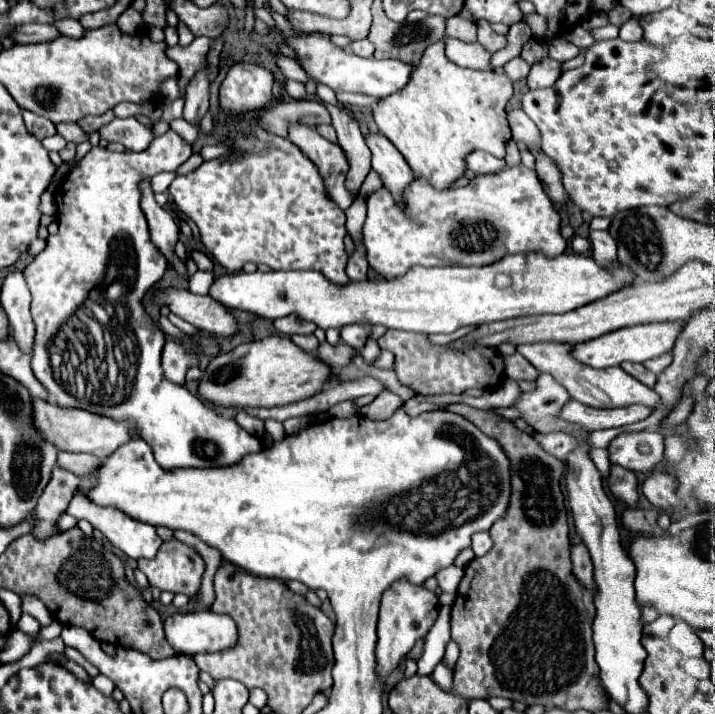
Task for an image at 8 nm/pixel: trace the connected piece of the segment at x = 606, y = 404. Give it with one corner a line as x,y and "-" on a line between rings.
534,343
534,345
520,345
516,347
518,353
522,353
540,373
550,373
568,393
572,399
598,409
612,409
612,407
628,407
628,405
644,405
644,407
658,407
660,395
654,393
654,389
644,387
640,381
636,381
632,375
624,373
620,367
608,367
608,369
592,369
588,365
582,365
570,355
570,345
560,343

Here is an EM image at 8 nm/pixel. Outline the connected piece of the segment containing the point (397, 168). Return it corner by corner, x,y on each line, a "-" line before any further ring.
370,133
366,137
366,145
372,151
372,169
380,173
384,185
392,191
392,195
398,199
408,181
412,181
410,165
404,161
402,153
384,137
382,133

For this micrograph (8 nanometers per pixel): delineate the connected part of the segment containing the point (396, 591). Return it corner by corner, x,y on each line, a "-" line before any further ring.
408,579
396,581
390,585
390,589
382,595
380,605
380,621
378,621
378,647
376,647
376,659
378,659
378,673
384,679
402,657
408,655
408,651
416,645
418,639
422,639
440,613
440,601
434,591
426,589
424,585
412,585

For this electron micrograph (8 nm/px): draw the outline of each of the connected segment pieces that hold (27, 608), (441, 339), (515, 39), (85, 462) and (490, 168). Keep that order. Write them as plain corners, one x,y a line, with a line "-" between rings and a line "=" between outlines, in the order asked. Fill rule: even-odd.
24,595
24,597
22,597
22,613
34,615
42,625
48,625
48,623
50,623
50,621
48,621
46,607
44,607
44,603
42,603
38,597
28,597
28,595
-
40,615
42,615
42,619
40,619
=
464,327
464,329
458,329
456,333
428,335
428,341
430,341
432,345
448,345
450,341
464,337
464,335
468,335
470,331
474,331
474,329
476,329
476,327
=
520,21
516,25
510,25
510,31
506,33
506,39
508,39
508,45
492,55
492,67
496,67
496,69
502,67
512,57
518,57
520,51
522,51
522,47
524,47
524,43
528,39
532,39
532,33
530,33
528,23
=
58,453
58,461
56,467
60,469
68,469
72,473
76,473
78,477
90,475
94,469
98,469
100,459
92,457
92,455
76,455
76,453
=
472,151
466,157
466,167
474,173
498,173
506,167
504,159
498,159
486,151

